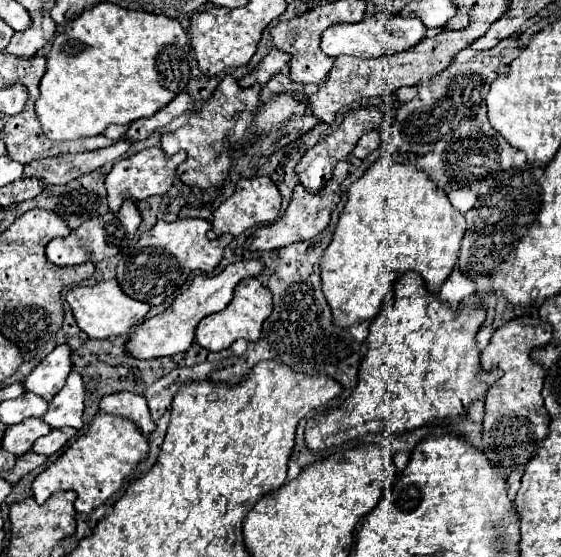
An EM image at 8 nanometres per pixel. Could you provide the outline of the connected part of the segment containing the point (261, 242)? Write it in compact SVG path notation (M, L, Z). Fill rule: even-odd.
M339 161L333 171L333 176L330 182L325 184L325 188L317 194L309 194L305 188L301 188L299 184L293 188L293 196L289 202L289 208L285 210L285 214L281 218L277 218L273 224L257 228L255 236L251 238L249 244L245 244L247 250L277 250L295 242L305 242L311 240L315 234L319 234L321 230L325 230L325 226L331 220L331 212L335 210L339 198L341 198L341 190L339 190L339 183L341 183L350 173L351 164Z

